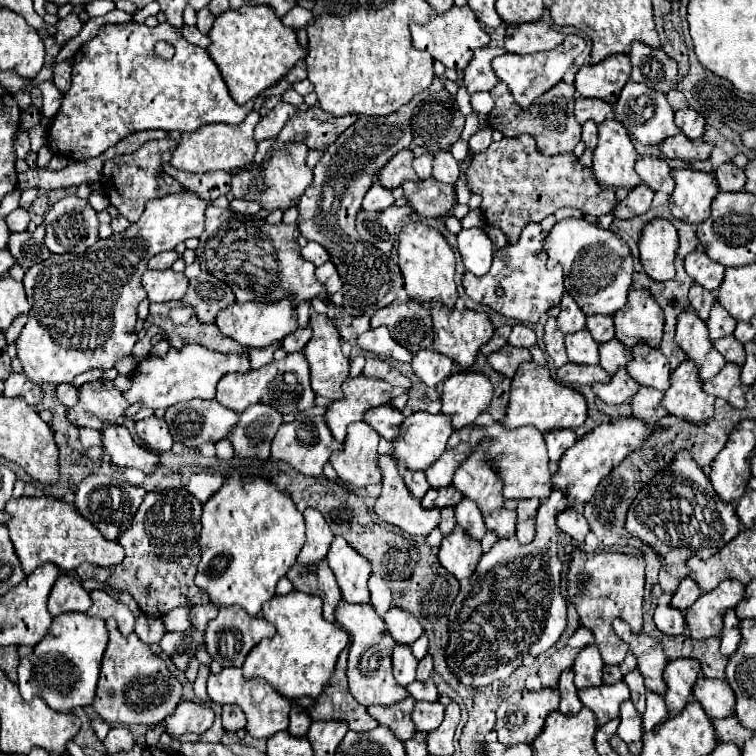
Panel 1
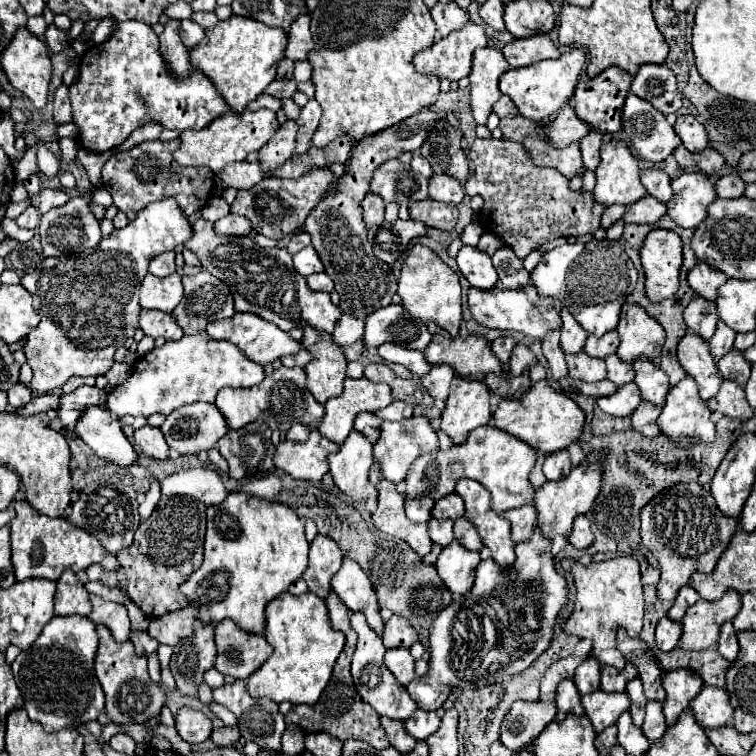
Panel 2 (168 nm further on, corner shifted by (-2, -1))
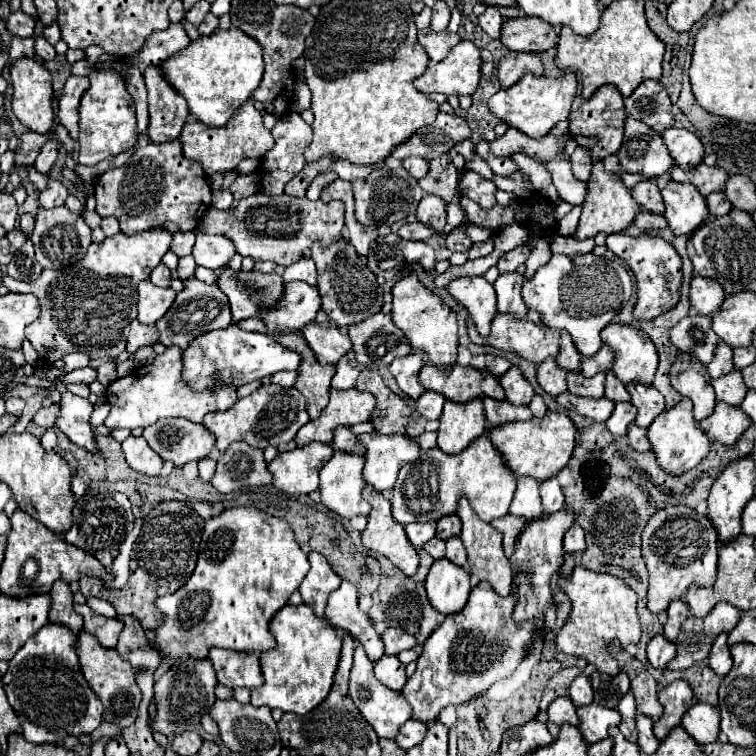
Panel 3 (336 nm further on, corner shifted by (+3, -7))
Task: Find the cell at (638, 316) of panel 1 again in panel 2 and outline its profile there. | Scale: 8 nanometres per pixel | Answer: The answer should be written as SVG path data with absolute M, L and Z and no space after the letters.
M637 304L621 306L617 332L621 336L617 356L623 362L635 362L641 356L645 356L647 360L657 360L665 344L663 326L655 318L645 314L645 310Z

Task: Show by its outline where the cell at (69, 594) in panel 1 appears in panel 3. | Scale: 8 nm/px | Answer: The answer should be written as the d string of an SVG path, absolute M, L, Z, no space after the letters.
M58 580L52 590L52 608L50 608L50 620L52 622L60 622L68 628L72 628L74 632L82 630L82 616L74 612L74 598L72 598L72 590L68 586L68 582Z

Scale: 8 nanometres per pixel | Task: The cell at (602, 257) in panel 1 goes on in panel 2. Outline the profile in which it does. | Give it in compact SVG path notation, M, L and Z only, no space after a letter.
M607 238L591 240L587 244L563 244L547 252L531 272L531 284L537 288L537 292L541 296L551 296L565 306L561 310L561 348L565 354L581 352L587 334L603 336L617 326L619 310L625 304L627 294L635 288L635 282L637 270L623 244Z

